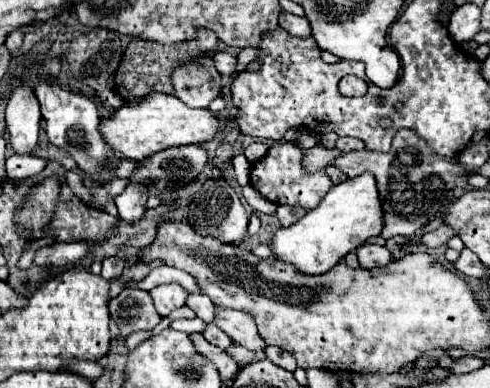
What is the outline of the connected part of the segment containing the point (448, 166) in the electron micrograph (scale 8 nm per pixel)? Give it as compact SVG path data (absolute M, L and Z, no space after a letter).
M401 128L395 132L391 150L387 154L375 154L369 150L337 152L337 150L327 150L321 144L315 144L305 152L305 160L303 160L305 172L313 174L321 168L327 168L329 164L337 166L349 178L355 178L363 172L375 174L381 202L383 202L383 212L385 212L385 228L381 234L385 240L397 234L415 236L431 218L441 216L445 206L449 206L449 202L453 200L451 190L457 186L455 174L461 174L455 160L437 156L429 148L429 144L409 128Z

